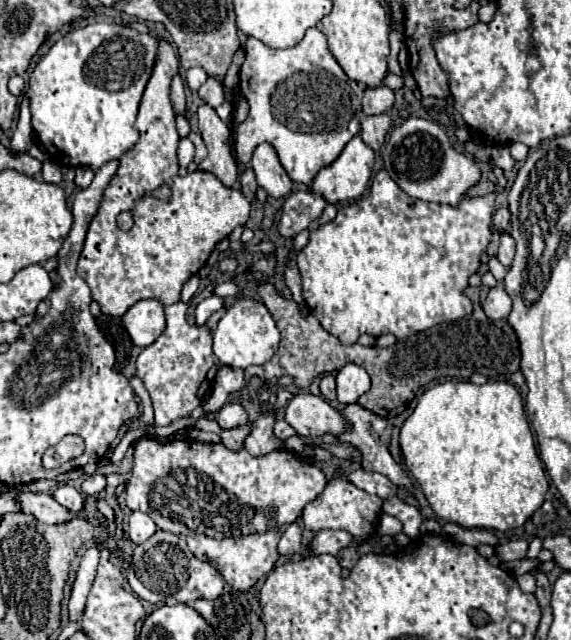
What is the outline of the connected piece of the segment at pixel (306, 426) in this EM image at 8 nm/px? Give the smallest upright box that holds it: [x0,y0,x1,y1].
[285,394,349,438]

